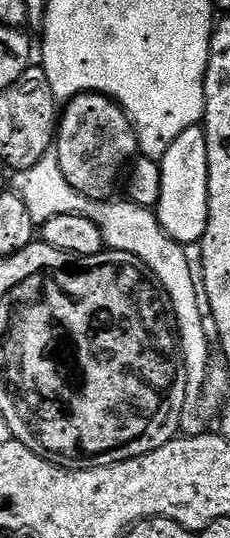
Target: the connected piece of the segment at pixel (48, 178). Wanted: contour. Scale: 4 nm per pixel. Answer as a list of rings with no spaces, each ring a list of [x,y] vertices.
[[[50,152],[39,160],[31,169],[16,175],[16,193],[27,204],[27,210],[38,224],[51,220],[51,216],[67,216],[79,214],[87,216],[104,234],[105,245],[108,249],[127,252],[140,256],[141,262],[147,264],[155,272],[165,291],[168,292],[172,308],[177,318],[177,328],[180,332],[181,351],[184,354],[185,371],[188,374],[188,386],[185,399],[184,414],[181,417],[180,431],[186,436],[206,433],[206,419],[200,414],[199,405],[205,391],[206,379],[212,363],[209,346],[209,329],[207,319],[201,316],[197,301],[197,290],[192,279],[185,246],[175,241],[161,226],[156,213],[150,208],[139,205],[132,200],[126,202],[93,201],[83,197],[75,188],[68,184],[63,176],[63,168],[59,166],[56,153]]]

